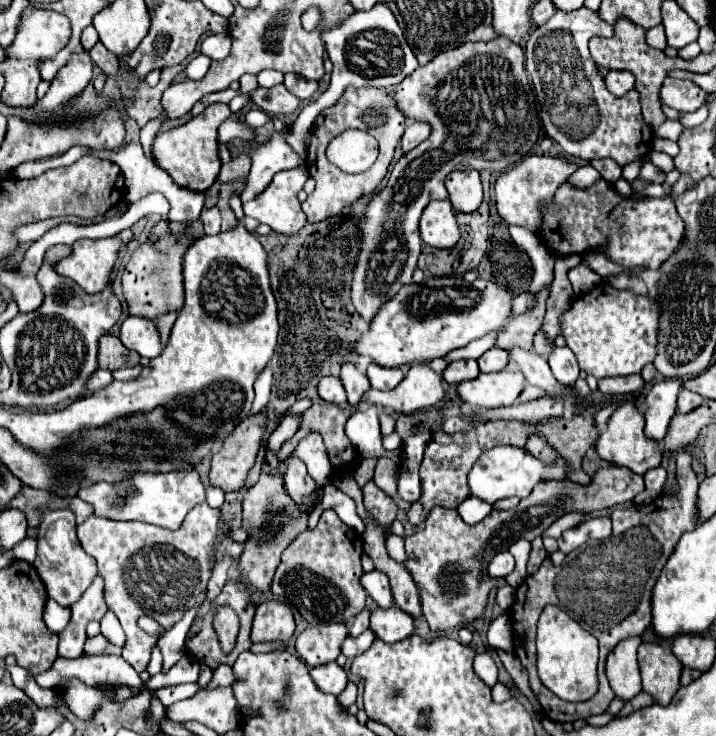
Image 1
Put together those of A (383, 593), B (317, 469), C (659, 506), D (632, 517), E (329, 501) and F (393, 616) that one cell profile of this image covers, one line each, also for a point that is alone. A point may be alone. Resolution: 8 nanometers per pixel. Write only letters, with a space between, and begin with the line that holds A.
A
B
C D
E
F

